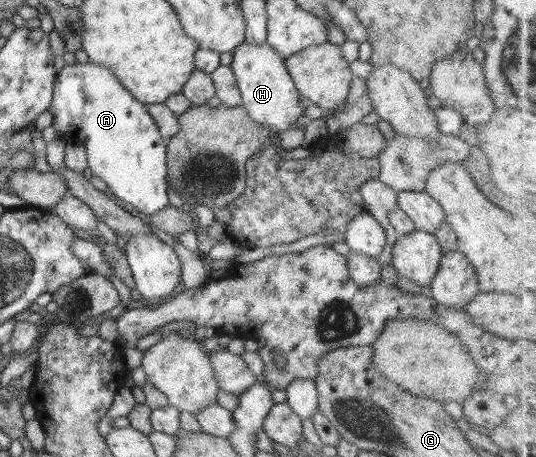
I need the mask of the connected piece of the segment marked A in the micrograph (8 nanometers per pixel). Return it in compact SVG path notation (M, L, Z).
M89 62L65 64L56 74L53 101L48 110L55 118L52 126L59 131L61 139L66 143L81 143L86 147L88 167L92 175L105 181L119 203L133 212L148 215L157 214L169 205L166 180L167 140L161 135L155 120L147 112L147 106L137 102L109 68L97 64L91 65Z

